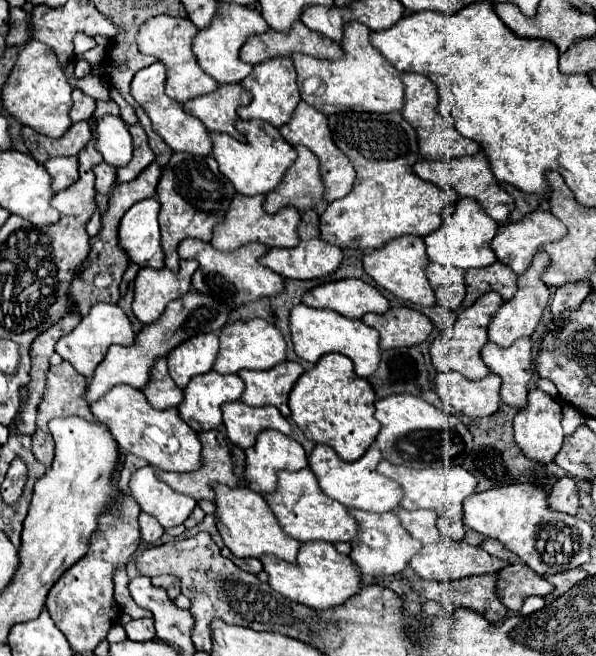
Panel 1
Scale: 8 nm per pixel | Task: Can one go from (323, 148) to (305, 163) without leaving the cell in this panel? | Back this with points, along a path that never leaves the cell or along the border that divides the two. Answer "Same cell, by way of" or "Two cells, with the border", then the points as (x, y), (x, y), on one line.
Two cells, with the border (293, 145), (306, 146), (306, 148), (309, 148), (318, 157), (320, 176), (322, 182), (324, 183), (323, 201)

